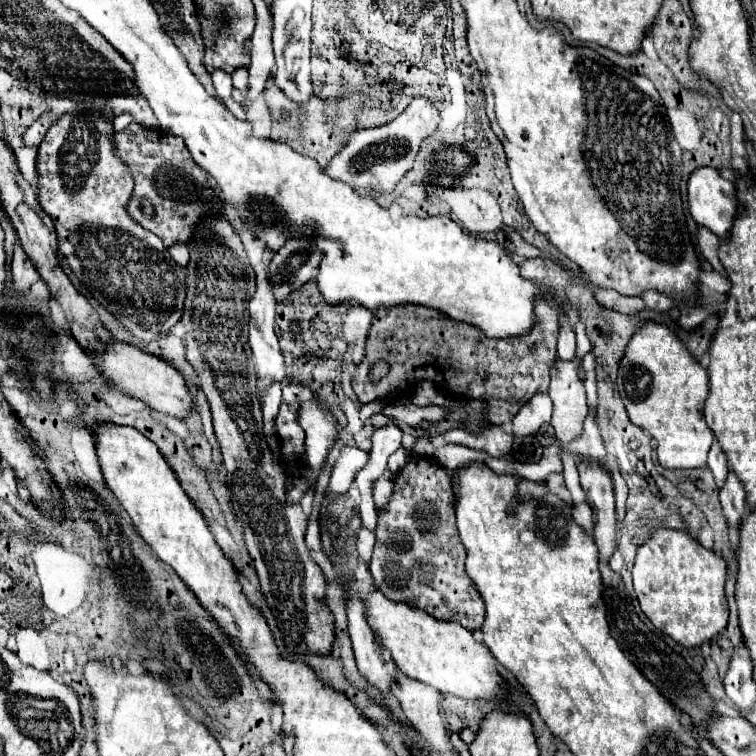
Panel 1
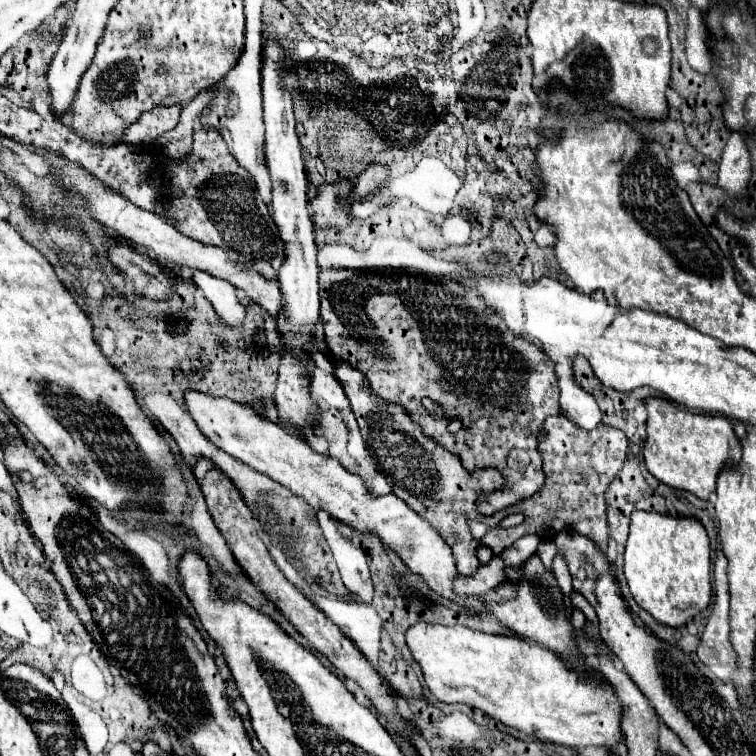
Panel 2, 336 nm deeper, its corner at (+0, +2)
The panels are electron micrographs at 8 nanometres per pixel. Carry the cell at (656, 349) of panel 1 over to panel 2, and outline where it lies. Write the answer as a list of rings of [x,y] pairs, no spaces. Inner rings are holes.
[[[660,398],[646,400],[646,408],[648,436],[644,442],[644,462],[648,472],[666,486],[692,492],[700,500],[708,500],[716,490],[716,478],[726,464],[740,464],[740,440],[736,438],[730,420],[724,416],[688,414]]]

